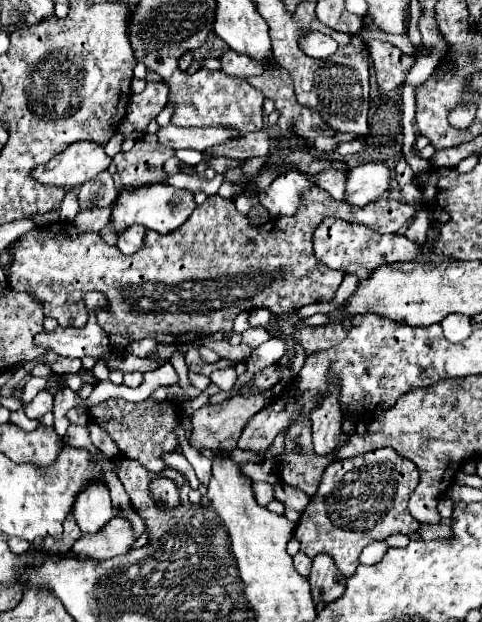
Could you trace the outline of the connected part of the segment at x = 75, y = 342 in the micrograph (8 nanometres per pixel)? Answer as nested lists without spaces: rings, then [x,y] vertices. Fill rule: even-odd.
[[[89,319],[83,327],[57,327],[53,333],[47,333],[47,331],[41,331],[35,335],[35,341],[37,345],[47,345],[51,351],[59,353],[61,357],[85,357],[85,355],[91,355],[95,359],[103,357],[109,353],[109,335],[99,327],[99,323],[95,319]]]

